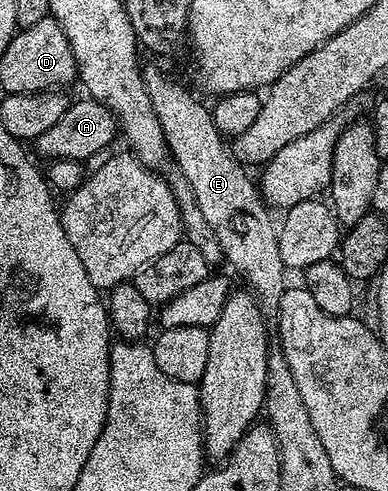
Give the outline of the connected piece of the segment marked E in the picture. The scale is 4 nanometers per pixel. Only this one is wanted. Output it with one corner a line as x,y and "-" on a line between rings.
146,66
143,81
163,125
163,137
167,137
169,151
179,165
195,201
199,205
207,225
219,237
224,262
230,263
245,278
244,286
259,300
262,311
276,313
287,286
287,268
283,257
279,257
277,240
278,224
273,223
267,206
256,182
249,180
246,168
232,153
226,136
215,129
212,110
204,107
187,88
176,83
169,75
164,75
157,67

